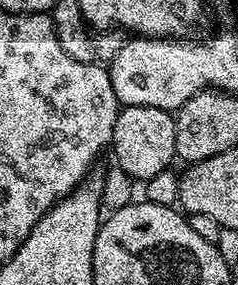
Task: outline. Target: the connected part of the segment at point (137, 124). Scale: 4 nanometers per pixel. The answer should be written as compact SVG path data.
M127 106L118 109L115 132L111 143L111 154L117 166L129 178L153 179L170 169L177 158L175 148L176 117L163 108L150 106Z

